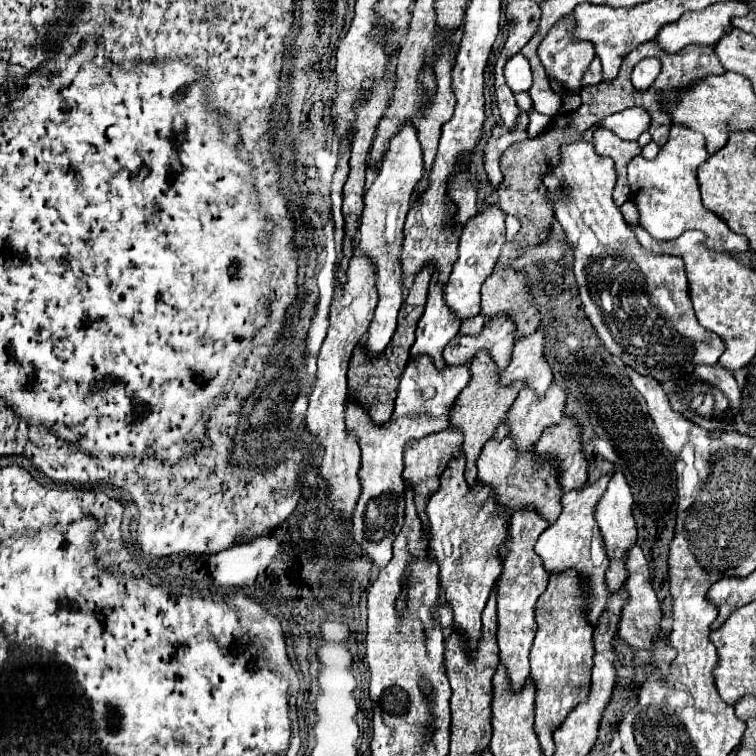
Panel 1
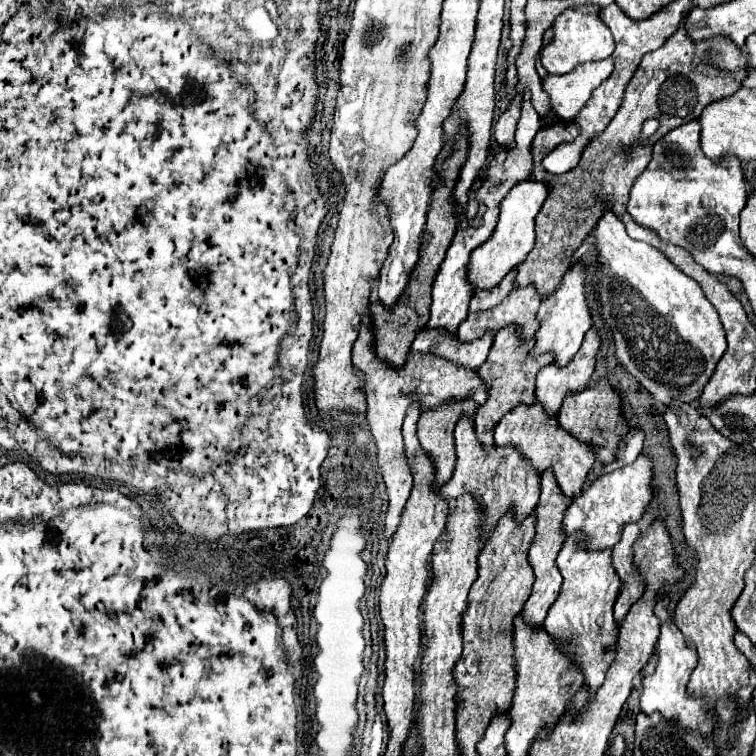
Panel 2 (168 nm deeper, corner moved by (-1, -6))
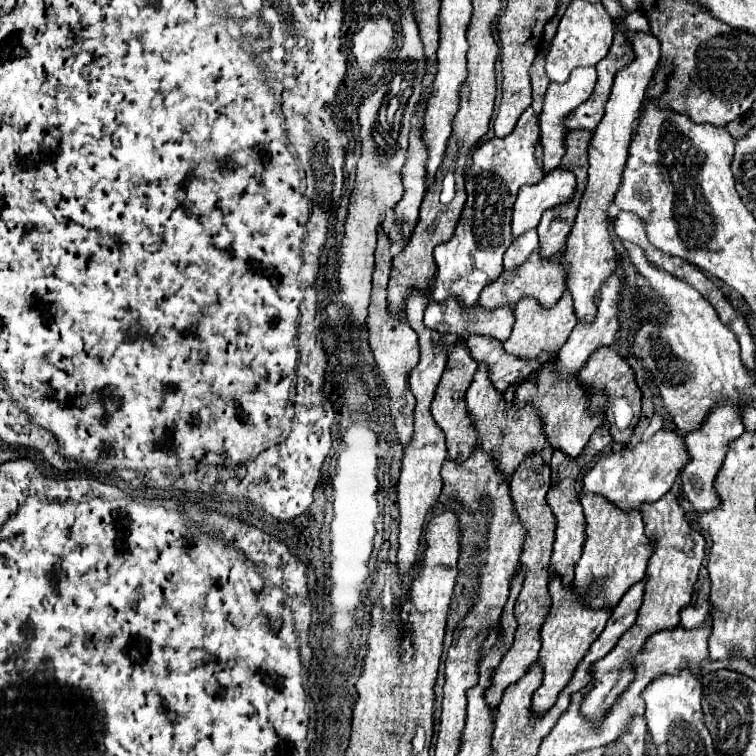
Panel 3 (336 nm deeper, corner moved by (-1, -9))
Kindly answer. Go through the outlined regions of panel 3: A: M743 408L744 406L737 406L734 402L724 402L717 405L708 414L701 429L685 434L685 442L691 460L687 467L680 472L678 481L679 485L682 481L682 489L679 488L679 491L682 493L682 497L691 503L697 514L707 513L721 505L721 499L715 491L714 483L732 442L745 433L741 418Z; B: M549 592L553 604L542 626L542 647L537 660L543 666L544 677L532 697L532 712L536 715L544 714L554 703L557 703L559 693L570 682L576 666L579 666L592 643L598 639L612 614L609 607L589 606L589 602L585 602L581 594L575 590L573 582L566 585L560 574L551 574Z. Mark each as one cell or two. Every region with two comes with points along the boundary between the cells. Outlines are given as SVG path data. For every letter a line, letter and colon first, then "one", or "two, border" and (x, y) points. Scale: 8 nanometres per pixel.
A: one
B: one

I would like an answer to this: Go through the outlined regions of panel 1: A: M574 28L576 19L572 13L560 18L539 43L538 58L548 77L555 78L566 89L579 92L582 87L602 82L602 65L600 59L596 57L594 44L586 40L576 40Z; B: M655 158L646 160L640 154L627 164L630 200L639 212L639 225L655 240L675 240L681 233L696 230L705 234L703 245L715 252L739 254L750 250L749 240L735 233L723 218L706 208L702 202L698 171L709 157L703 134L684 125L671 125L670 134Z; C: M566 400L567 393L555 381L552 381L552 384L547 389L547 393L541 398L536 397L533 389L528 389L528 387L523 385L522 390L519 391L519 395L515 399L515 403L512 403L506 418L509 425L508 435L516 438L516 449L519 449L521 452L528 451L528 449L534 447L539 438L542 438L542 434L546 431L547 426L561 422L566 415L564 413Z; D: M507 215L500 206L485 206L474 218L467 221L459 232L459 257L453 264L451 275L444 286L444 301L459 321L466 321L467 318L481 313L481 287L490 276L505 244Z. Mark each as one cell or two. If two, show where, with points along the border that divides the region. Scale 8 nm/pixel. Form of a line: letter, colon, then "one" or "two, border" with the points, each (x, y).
A: two, border (595, 56), (582, 75), (582, 86)
B: one
C: one
D: one

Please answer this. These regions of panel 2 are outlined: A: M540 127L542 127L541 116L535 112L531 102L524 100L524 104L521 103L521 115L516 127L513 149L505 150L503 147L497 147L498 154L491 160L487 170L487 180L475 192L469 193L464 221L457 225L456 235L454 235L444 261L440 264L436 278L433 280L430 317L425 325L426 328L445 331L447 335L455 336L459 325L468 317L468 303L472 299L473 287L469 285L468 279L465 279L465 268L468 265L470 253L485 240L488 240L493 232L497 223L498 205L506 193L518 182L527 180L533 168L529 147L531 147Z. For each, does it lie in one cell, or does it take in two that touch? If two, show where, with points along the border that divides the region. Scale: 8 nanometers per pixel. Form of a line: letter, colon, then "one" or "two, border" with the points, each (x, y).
A: one

